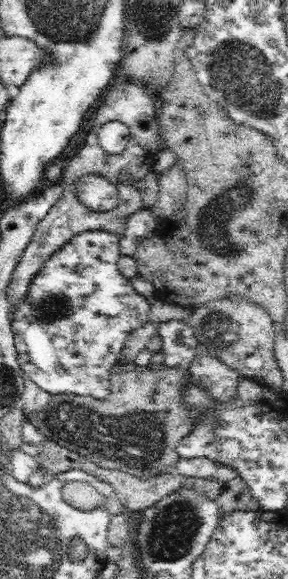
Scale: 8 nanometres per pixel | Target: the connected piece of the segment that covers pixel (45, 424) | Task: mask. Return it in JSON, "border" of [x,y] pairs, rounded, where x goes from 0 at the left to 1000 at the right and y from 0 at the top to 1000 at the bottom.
{"border":[[[406,623],[385,636],[382,648],[389,667],[365,691],[253,679],[177,680],[174,696],[146,701],[146,712],[122,717],[108,729],[128,736],[153,756],[278,782],[351,807],[417,810],[486,826],[528,826],[604,815],[604,803],[625,791],[611,781],[615,767],[667,741],[670,720],[632,694],[632,672],[660,653],[656,639],[580,634],[566,627],[476,632],[469,625]]]}

